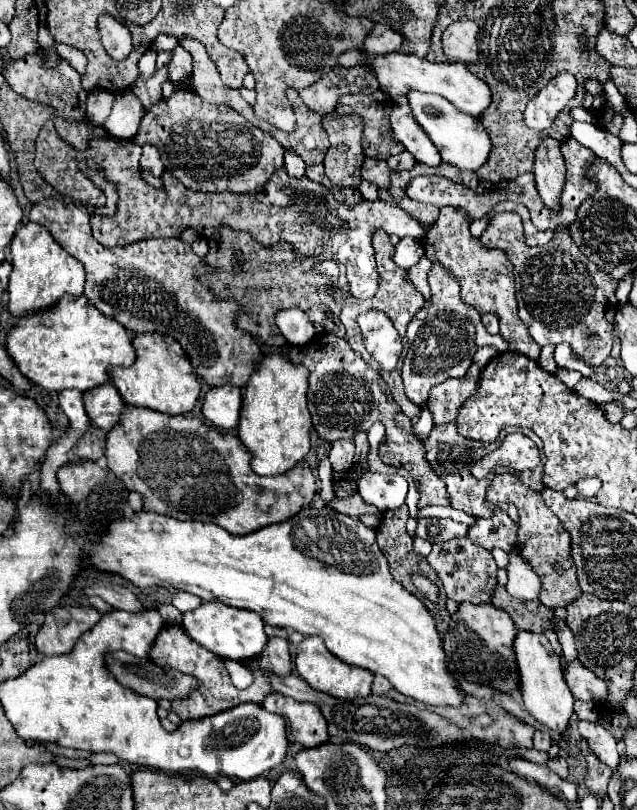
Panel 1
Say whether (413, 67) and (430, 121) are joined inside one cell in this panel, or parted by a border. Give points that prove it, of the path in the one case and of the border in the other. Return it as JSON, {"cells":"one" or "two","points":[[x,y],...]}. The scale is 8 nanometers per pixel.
{"cells":"two","points":[[407,95],[413,90],[439,95],[446,98],[461,112],[469,114],[469,116],[478,117]]}

